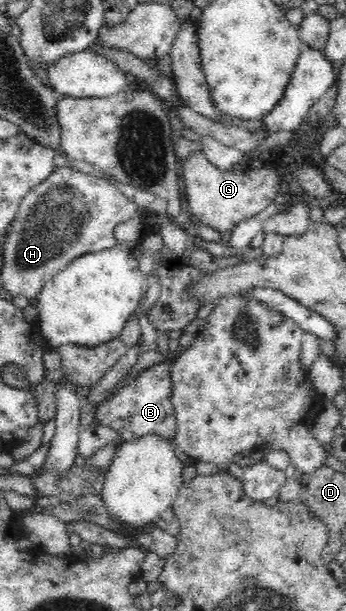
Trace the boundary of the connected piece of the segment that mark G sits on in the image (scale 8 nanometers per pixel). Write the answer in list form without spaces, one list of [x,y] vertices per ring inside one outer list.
[[[200,150],[190,153],[189,157],[180,163],[180,178],[182,181],[182,195],[187,203],[189,215],[196,221],[201,221],[206,226],[211,226],[220,233],[231,231],[243,220],[248,220],[256,216],[260,210],[272,204],[280,190],[280,176],[274,168],[260,168],[260,170],[250,170],[246,172],[244,167],[235,169],[220,169]]]

